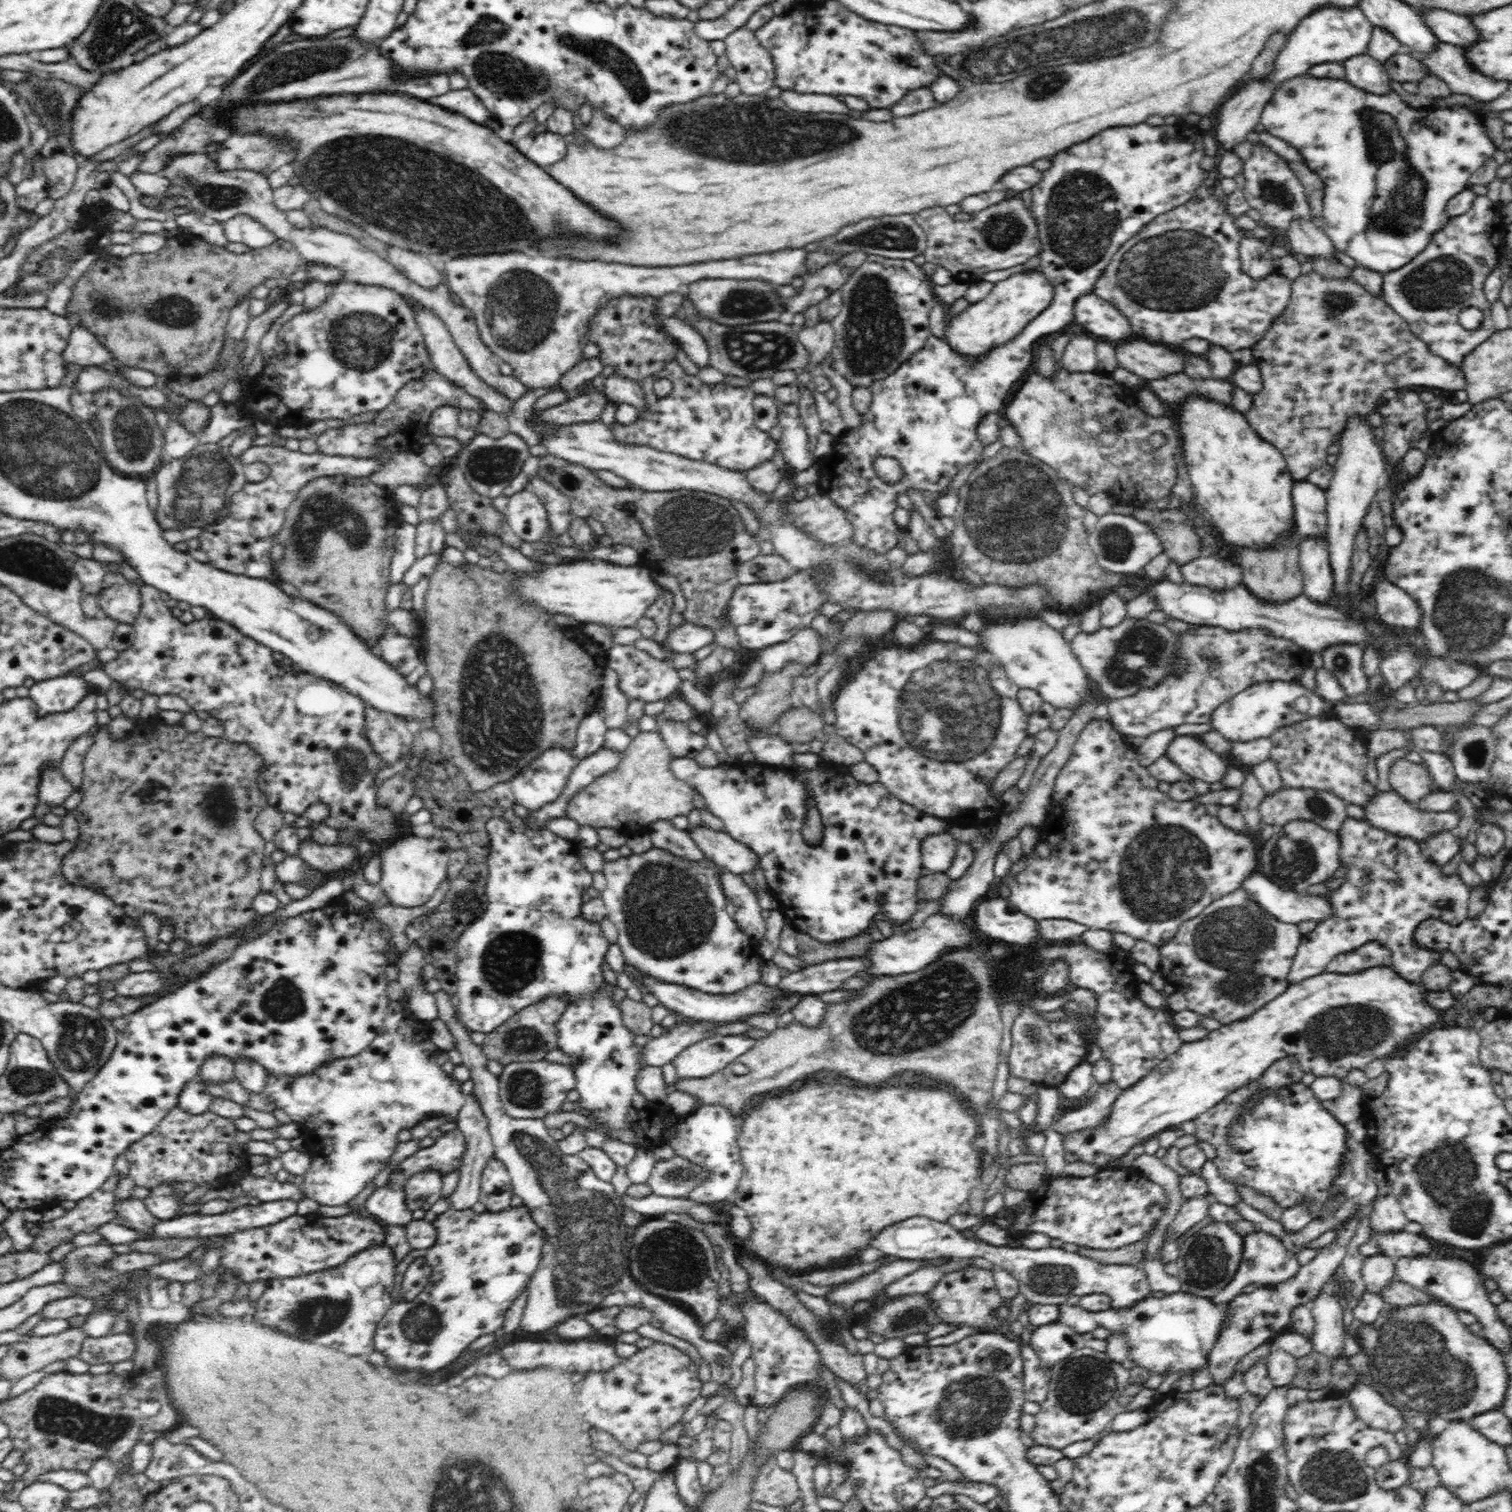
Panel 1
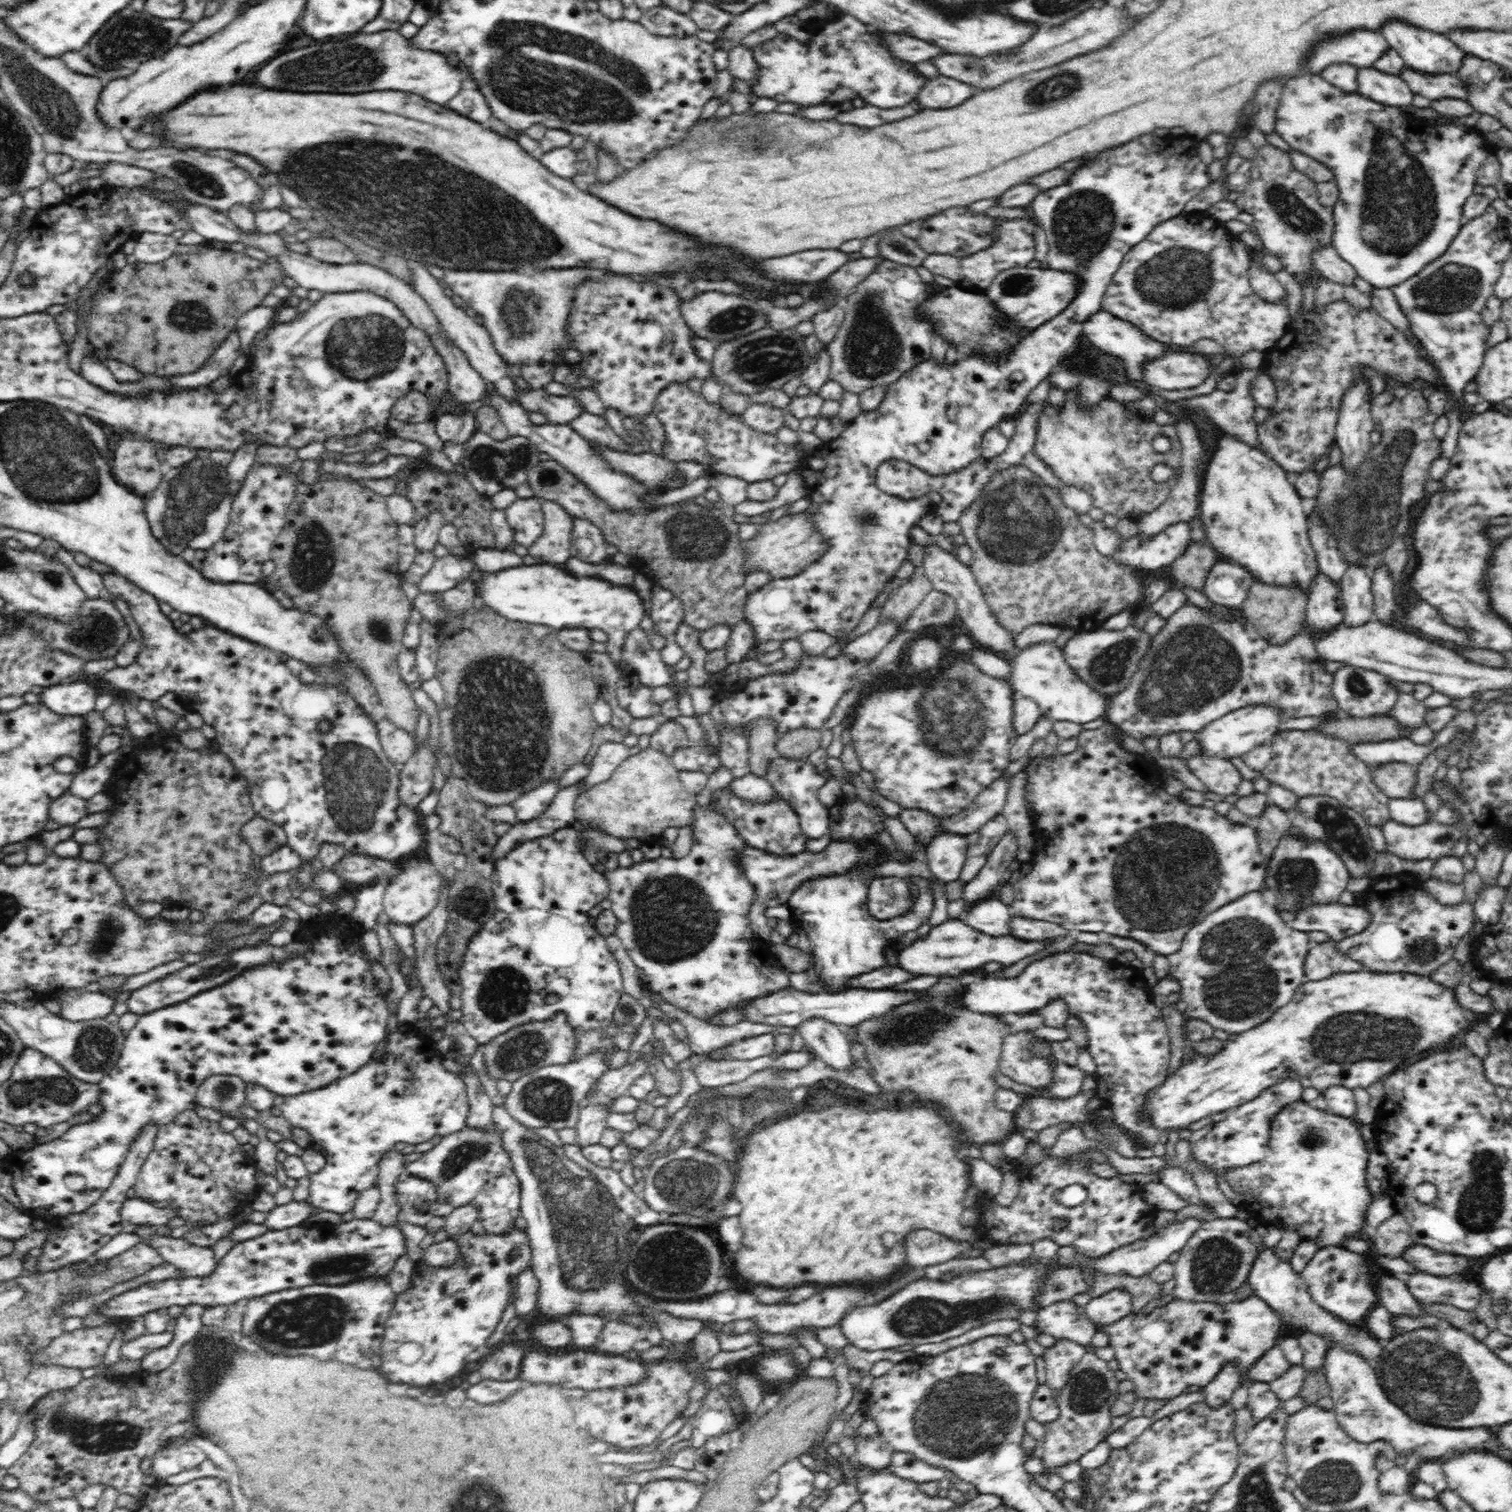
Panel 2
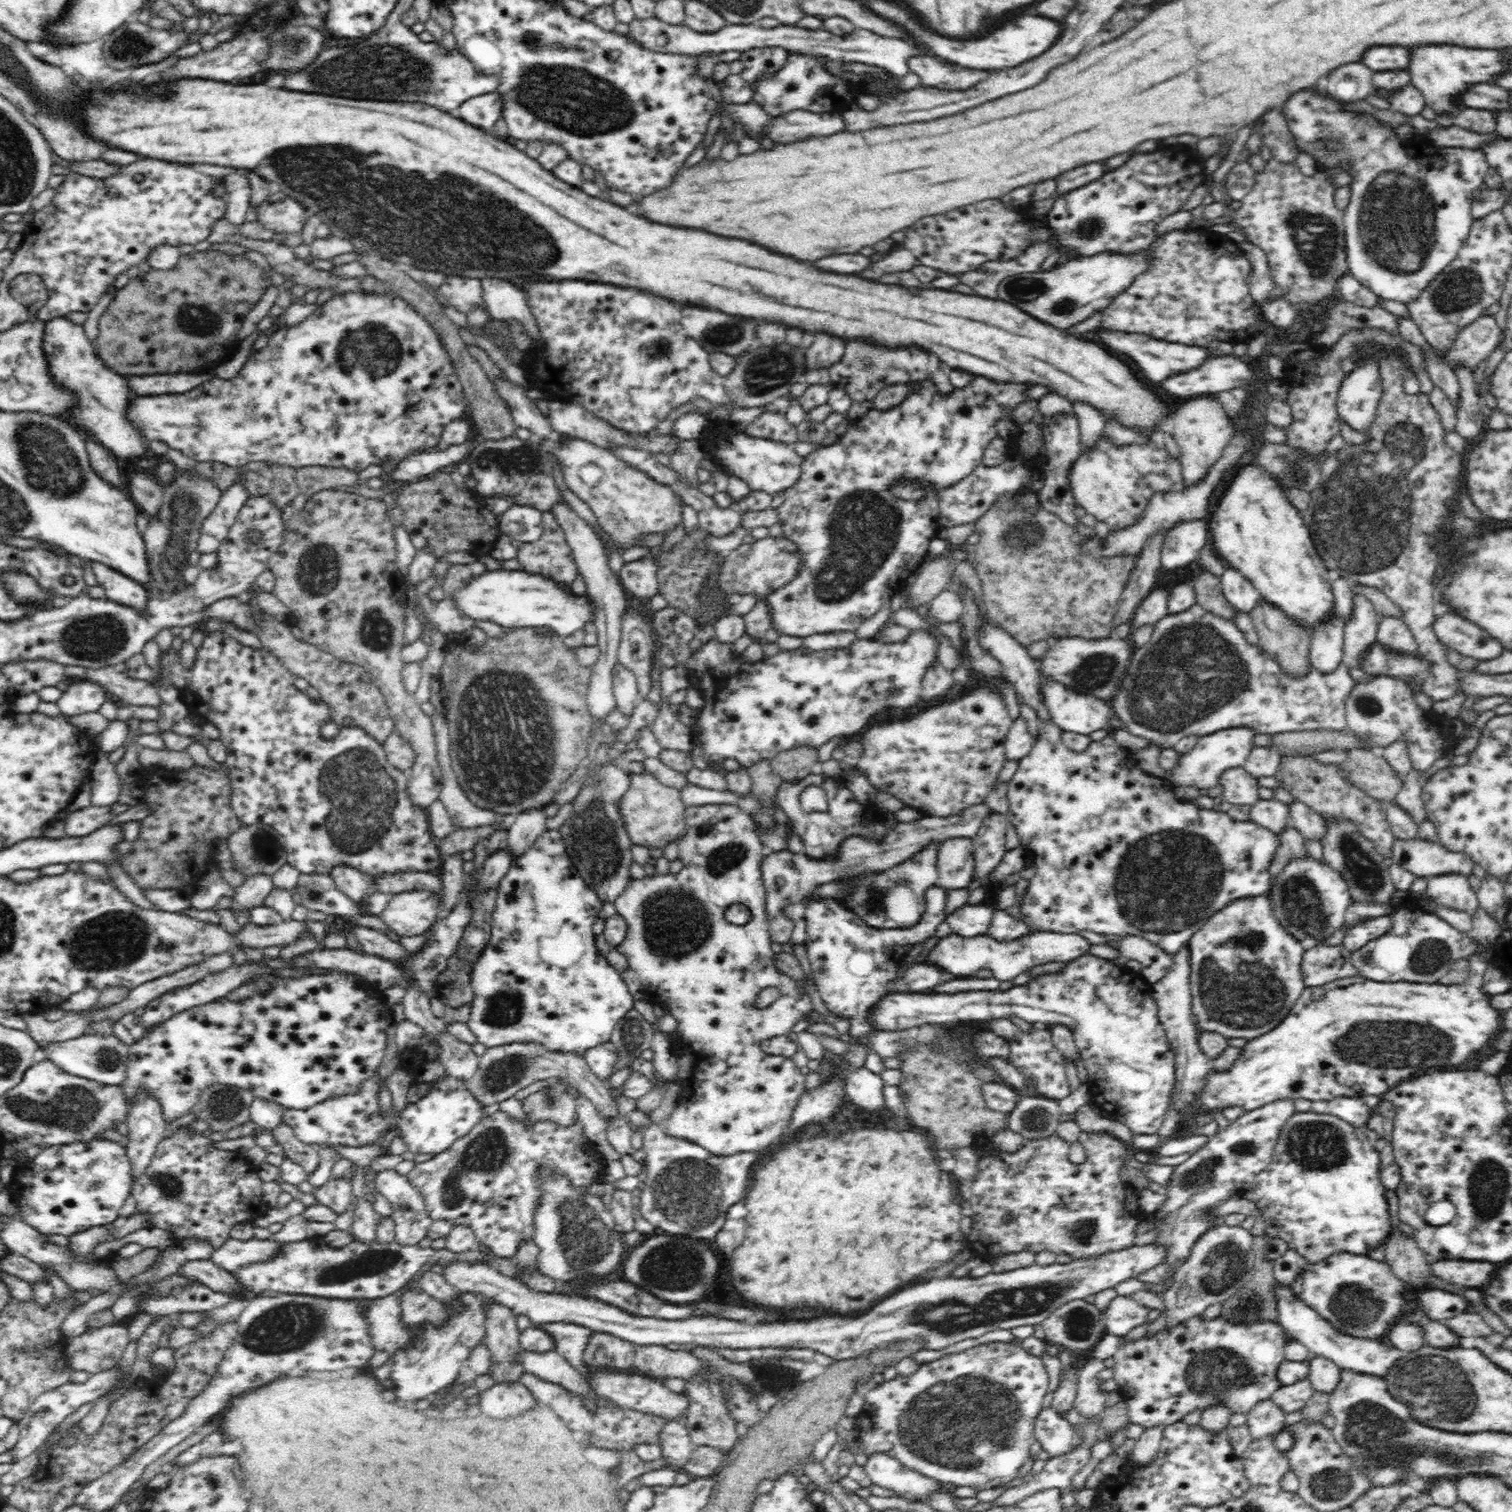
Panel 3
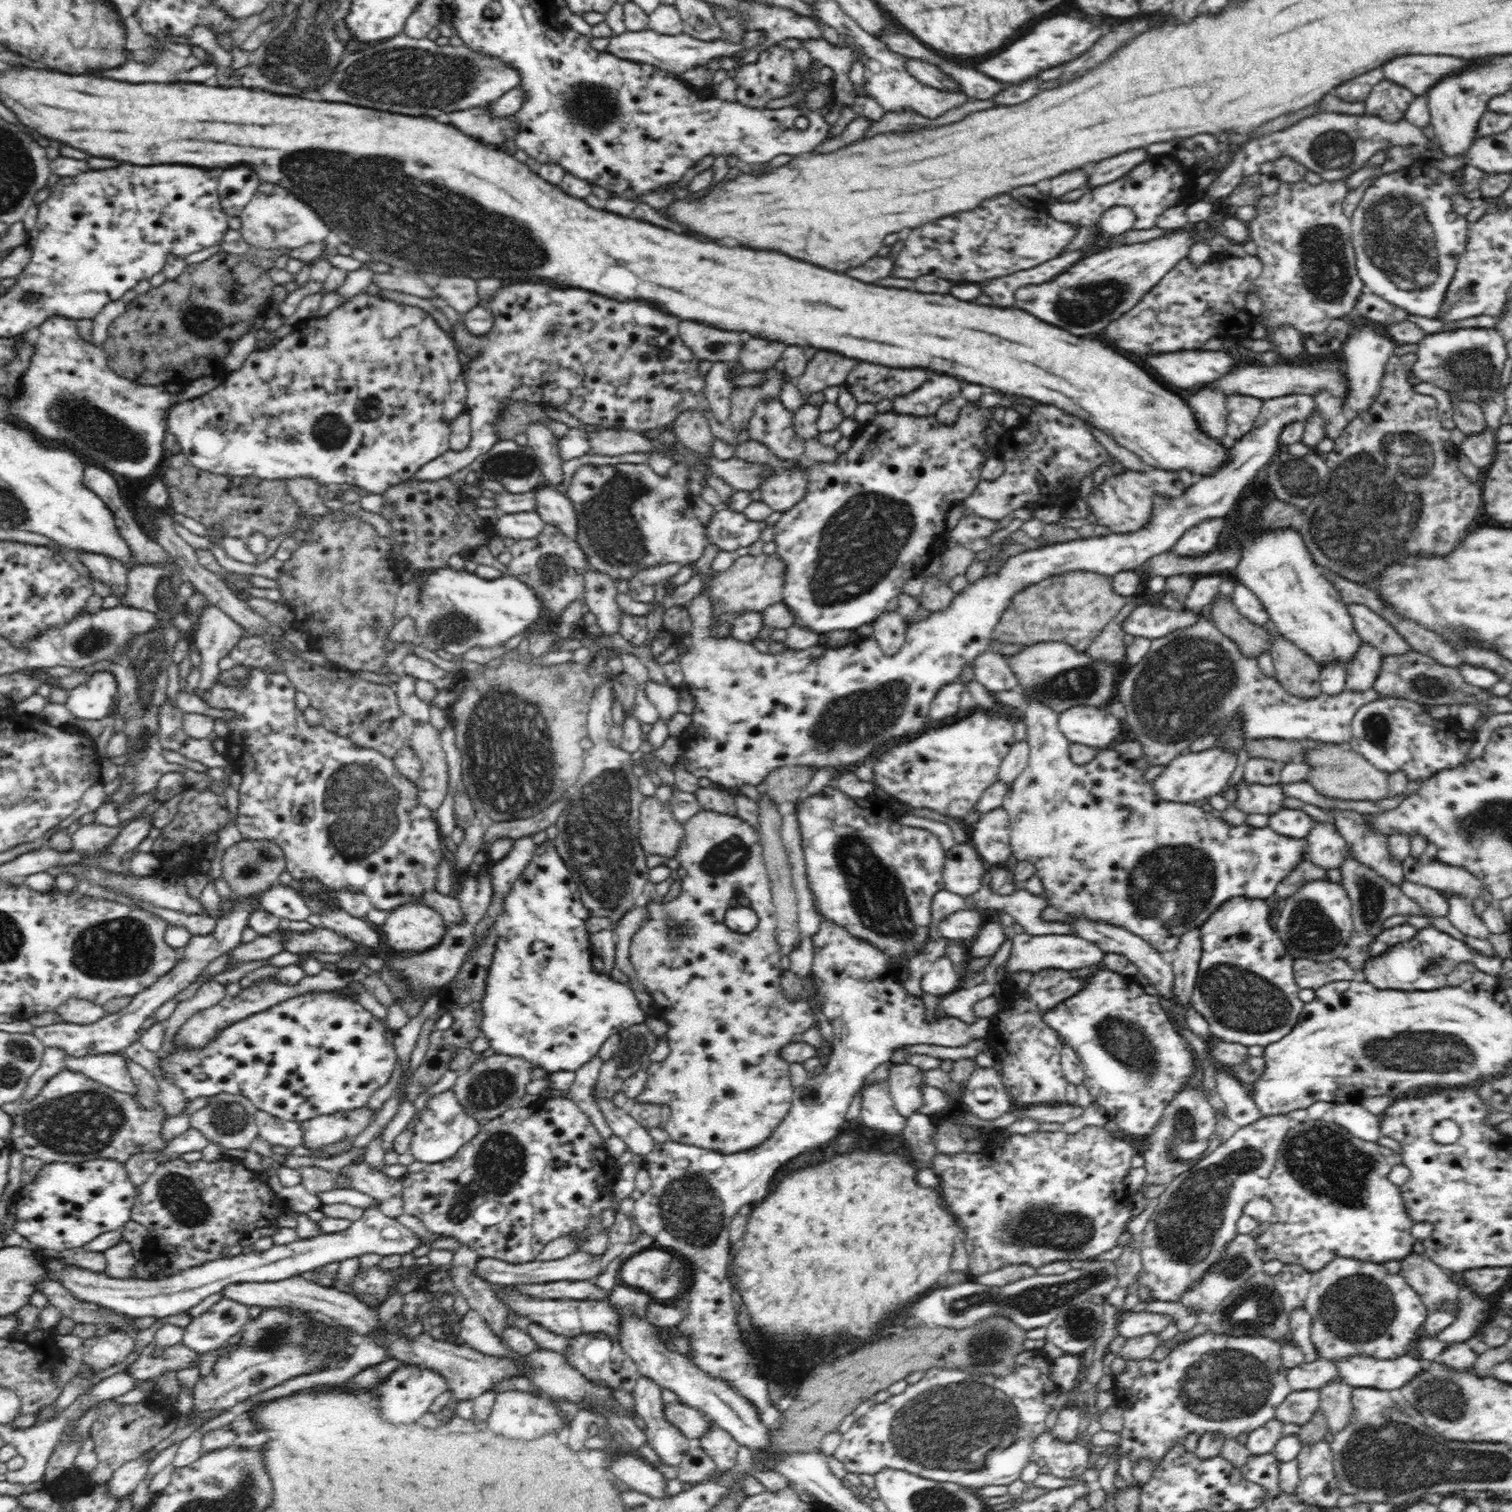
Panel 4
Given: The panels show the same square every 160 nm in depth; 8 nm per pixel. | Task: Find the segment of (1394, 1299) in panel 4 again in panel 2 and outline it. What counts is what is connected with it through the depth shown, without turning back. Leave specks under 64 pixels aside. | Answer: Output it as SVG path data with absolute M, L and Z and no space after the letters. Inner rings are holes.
M1324 1246L1316 1251L1312 1260L1306 1264L1301 1277L1311 1294L1312 1300L1318 1305L1338 1316L1349 1325L1364 1323L1368 1312L1379 1303L1374 1285L1377 1268L1367 1256L1358 1254L1340 1246Z

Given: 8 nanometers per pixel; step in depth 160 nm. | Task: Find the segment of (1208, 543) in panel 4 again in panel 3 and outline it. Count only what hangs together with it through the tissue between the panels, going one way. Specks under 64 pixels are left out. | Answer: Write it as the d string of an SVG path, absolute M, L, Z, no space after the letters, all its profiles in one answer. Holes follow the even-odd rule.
M1203 519L1186 521L1168 531L1161 549L1160 562L1164 568L1174 569L1197 561L1200 550L1210 540L1208 522Z

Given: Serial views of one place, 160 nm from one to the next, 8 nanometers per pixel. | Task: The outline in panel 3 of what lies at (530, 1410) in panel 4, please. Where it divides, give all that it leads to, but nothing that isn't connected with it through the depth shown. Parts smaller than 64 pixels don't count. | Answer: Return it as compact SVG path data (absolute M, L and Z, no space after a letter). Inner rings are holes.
M517 1381L497 1383L477 1396L480 1399L478 1406L482 1408L482 1412L492 1418L526 1414L537 1404L530 1391Z

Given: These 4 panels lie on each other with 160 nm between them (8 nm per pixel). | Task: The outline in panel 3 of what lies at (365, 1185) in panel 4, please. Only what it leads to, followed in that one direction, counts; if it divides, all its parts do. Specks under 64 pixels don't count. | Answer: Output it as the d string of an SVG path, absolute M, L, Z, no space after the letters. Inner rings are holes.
M394 1169L377 1173L373 1183L393 1208L395 1240L401 1244L418 1245L422 1238L426 1238L434 1222L425 1212L423 1196L406 1176Z

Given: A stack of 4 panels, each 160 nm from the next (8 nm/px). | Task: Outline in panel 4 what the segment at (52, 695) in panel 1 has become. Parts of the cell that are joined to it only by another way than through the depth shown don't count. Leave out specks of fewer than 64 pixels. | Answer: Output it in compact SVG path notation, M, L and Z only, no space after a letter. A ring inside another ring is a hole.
M108 671L91 674L87 681L78 683L68 692L66 707L77 718L100 720L112 713L116 680Z

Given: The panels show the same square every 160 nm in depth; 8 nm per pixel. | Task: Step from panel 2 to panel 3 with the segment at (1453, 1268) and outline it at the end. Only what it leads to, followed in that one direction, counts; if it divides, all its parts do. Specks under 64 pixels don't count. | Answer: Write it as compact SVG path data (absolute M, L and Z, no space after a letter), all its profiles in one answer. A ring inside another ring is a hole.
M1430 1260L1430 1270L1444 1283L1476 1289L1486 1287L1497 1268L1477 1260Z

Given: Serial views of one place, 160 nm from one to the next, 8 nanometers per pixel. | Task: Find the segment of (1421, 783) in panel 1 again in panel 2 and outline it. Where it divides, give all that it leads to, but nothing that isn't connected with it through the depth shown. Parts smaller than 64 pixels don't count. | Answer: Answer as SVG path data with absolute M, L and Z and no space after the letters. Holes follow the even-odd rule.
M1387 762L1379 765L1369 765L1373 783L1388 798L1412 799L1415 789L1415 766L1404 762Z

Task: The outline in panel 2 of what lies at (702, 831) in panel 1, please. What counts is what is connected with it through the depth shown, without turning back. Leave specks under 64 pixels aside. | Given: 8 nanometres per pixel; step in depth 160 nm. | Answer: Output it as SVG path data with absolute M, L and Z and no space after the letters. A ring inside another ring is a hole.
M831 840L828 846L821 852L811 853L804 851L794 856L778 856L763 851L759 848L752 848L749 845L744 846L738 852L738 865L743 874L753 885L755 889L755 902L751 905L749 920L751 929L757 937L762 940L771 940L770 929L767 929L765 916L766 909L779 905L787 905L793 893L804 883L813 880L815 877L828 877L833 875L844 875L850 873L856 866L864 866L870 860L878 858L878 847L874 845L860 845L856 841L838 841Z

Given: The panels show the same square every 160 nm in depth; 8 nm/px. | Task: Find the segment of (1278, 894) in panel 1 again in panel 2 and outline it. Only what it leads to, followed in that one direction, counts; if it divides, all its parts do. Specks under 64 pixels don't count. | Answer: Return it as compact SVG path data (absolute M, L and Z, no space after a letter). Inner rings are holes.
M1357 904L1317 905L1296 913L1278 911L1278 914L1290 928L1302 932L1320 930L1336 943L1366 930L1373 920L1371 913Z

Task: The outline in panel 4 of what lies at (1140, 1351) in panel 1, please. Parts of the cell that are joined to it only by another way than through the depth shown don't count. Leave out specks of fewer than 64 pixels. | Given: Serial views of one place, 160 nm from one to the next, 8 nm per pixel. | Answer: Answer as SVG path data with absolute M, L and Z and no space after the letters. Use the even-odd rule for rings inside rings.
M1208 1330L1203 1335L1178 1345L1161 1362L1149 1358L1127 1361L1125 1371L1114 1378L1113 1390L1115 1402L1124 1419L1119 1444L1122 1452L1129 1454L1132 1463L1148 1458L1158 1463L1170 1448L1174 1448L1174 1444L1185 1440L1189 1434L1196 1433L1200 1438L1207 1433L1222 1433L1225 1438L1234 1440L1240 1434L1250 1434L1265 1426L1276 1417L1278 1404L1292 1392L1287 1383L1287 1369L1282 1365L1283 1344L1280 1340L1265 1336L1234 1337Z

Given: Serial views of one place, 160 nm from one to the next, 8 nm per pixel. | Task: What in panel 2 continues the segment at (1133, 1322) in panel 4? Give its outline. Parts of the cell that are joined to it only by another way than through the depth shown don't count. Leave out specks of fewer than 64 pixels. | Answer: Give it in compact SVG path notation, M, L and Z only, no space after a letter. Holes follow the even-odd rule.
M1119 1288L1110 1290L1098 1298L1091 1298L1084 1311L1095 1323L1110 1326L1134 1311L1132 1295Z

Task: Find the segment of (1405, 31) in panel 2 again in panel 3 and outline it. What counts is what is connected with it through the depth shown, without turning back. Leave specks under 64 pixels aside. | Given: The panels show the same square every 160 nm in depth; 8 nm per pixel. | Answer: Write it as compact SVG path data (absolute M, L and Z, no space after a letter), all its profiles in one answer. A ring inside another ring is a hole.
M1426 44L1426 46L1409 46L1411 62L1408 72L1411 84L1422 94L1425 104L1437 115L1456 112L1466 107L1458 103L1458 96L1468 90L1470 84L1488 84L1500 74L1510 72L1505 55L1497 49L1472 49L1456 44Z

